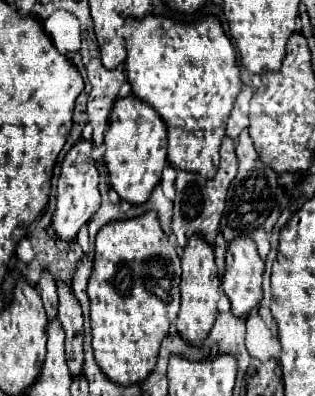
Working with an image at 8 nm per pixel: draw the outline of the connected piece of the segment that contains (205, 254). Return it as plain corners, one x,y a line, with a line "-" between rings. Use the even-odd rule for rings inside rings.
191,237
187,247
183,247
181,269
183,269
183,273
181,273
181,307
179,307
175,325
177,325
179,335
185,341
189,341
193,345
201,345
215,323
217,301
221,295
221,289
219,289
221,281
219,281
219,271
215,267
215,259
213,259
213,247
207,245
203,241
203,237

